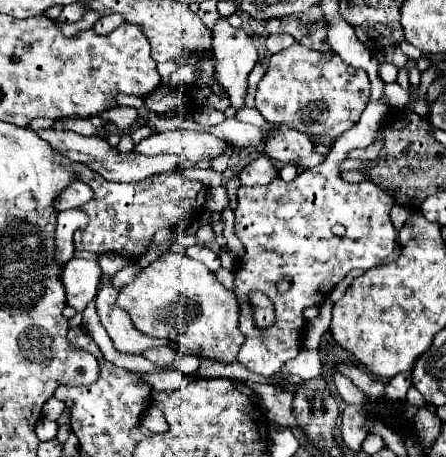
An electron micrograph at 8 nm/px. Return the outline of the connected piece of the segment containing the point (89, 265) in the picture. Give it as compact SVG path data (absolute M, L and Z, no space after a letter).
M72 258L62 270L62 282L68 294L68 306L84 312L86 304L98 294L98 284L102 278L100 264L96 260Z

